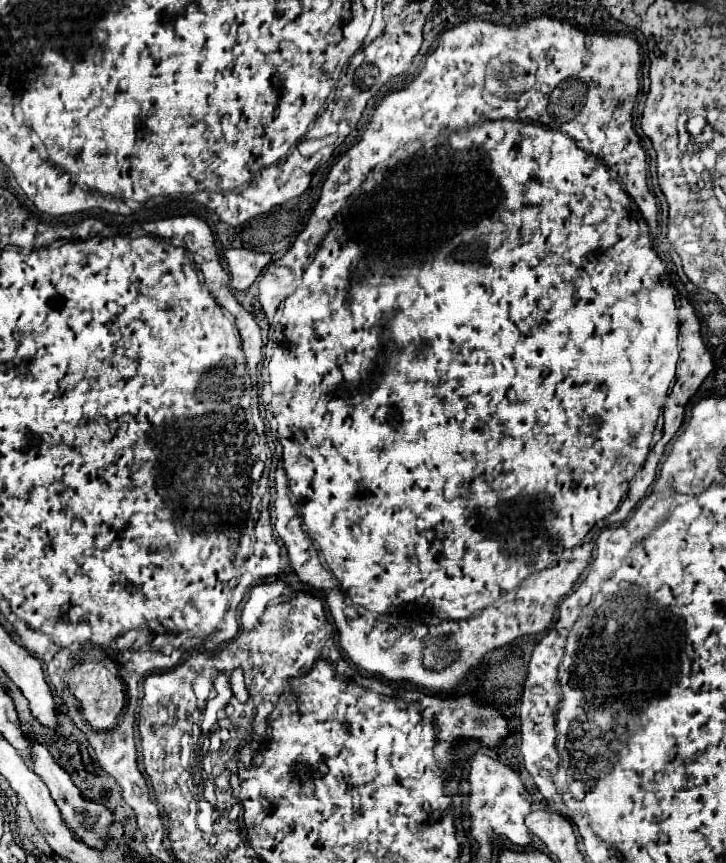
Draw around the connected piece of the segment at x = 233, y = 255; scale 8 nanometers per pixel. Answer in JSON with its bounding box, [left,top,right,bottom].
[225,248,271,290]

